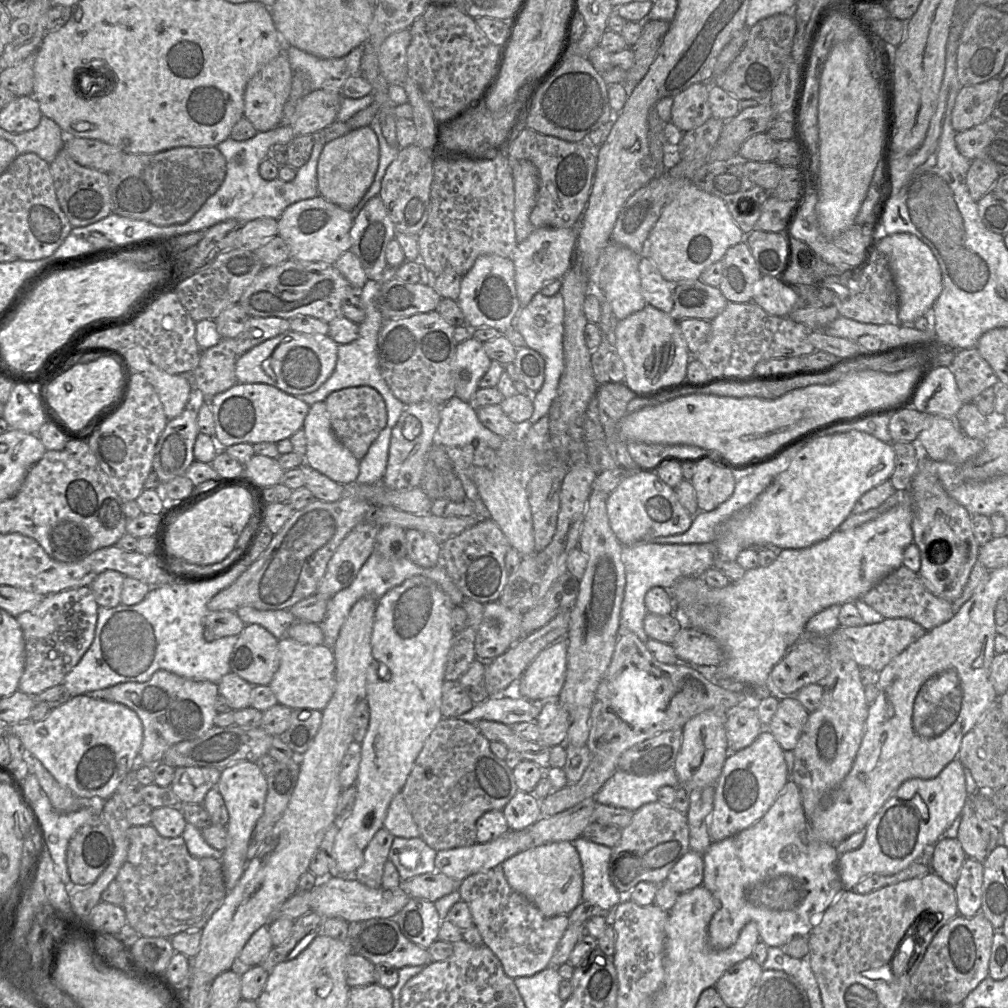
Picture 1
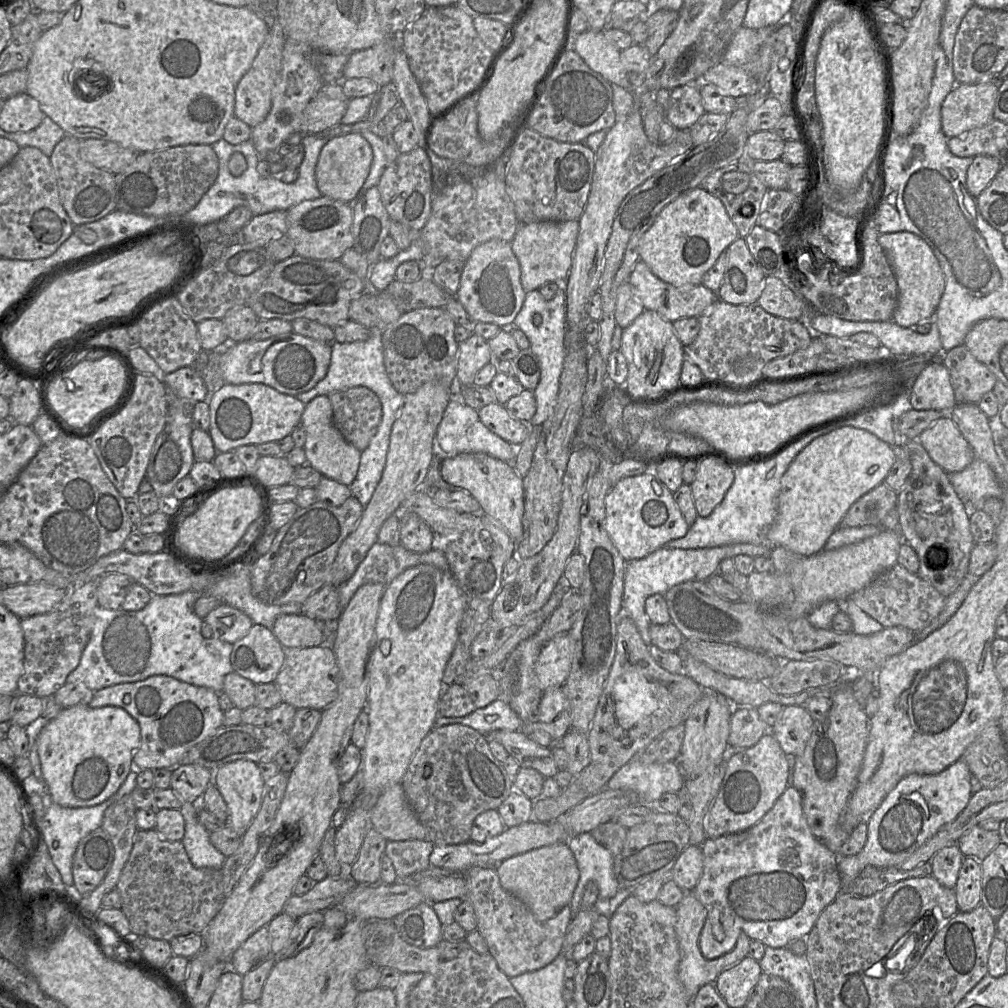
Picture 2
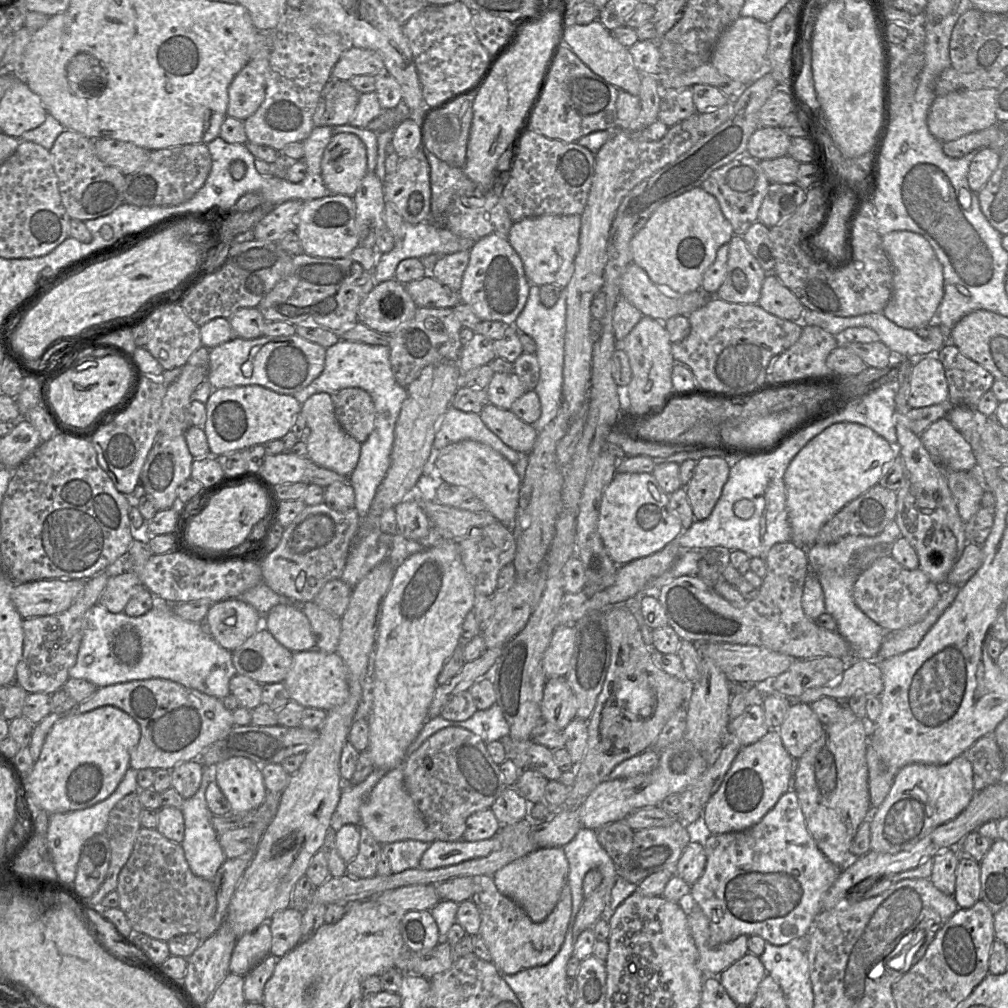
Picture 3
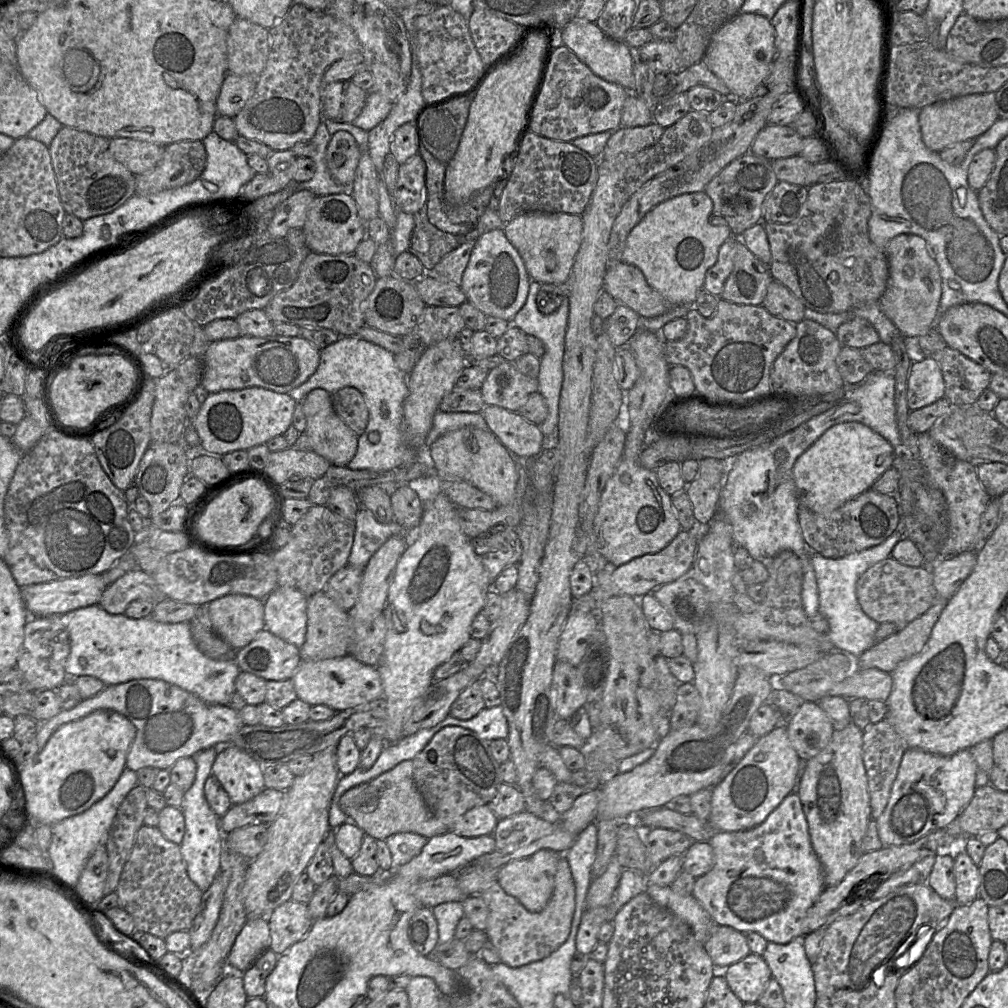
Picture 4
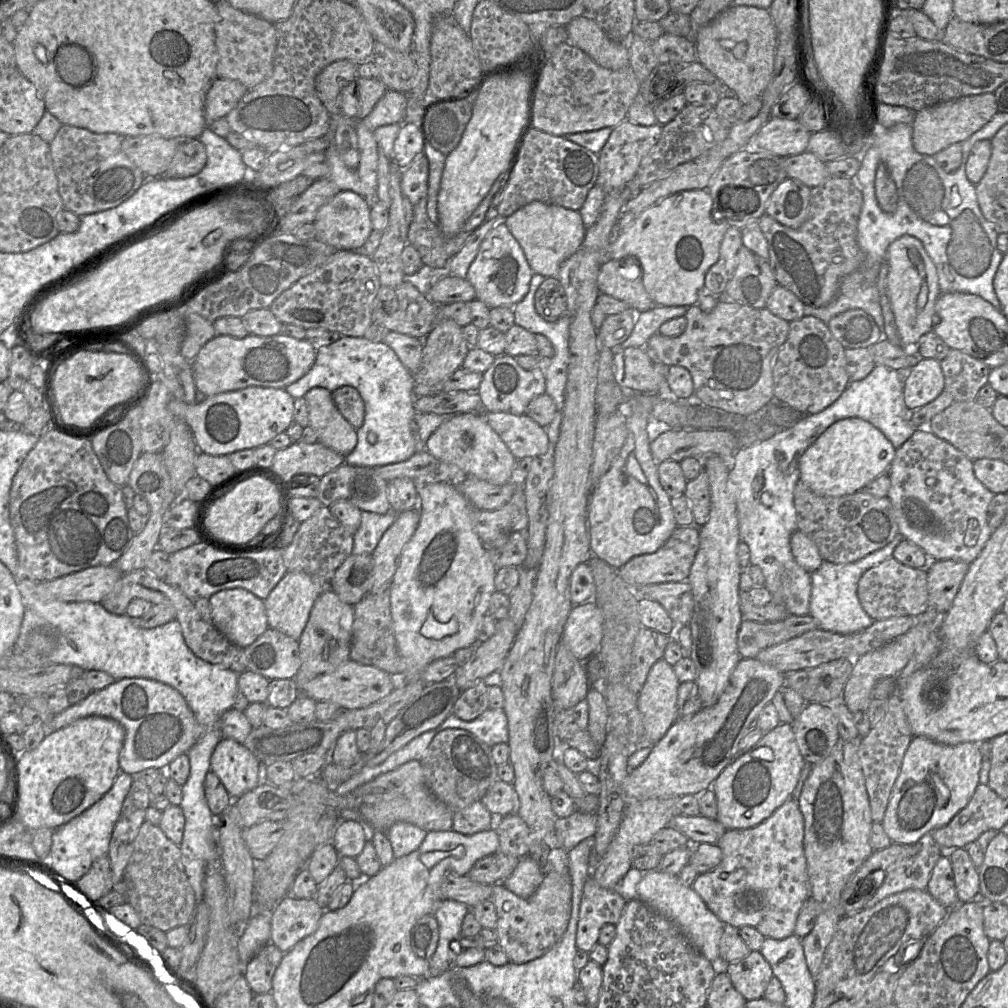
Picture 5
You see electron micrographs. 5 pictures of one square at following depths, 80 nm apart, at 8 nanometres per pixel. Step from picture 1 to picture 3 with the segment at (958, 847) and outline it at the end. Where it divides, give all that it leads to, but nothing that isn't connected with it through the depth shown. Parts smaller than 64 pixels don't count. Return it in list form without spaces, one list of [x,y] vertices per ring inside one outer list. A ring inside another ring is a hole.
[[[954,848],[946,849],[933,857],[930,880],[937,889],[947,895],[954,895],[959,860],[960,854]]]

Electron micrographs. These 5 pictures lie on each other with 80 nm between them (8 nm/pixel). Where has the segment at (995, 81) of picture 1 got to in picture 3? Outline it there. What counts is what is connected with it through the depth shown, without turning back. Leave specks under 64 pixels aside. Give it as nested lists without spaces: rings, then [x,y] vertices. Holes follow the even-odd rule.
[[[995,88],[956,91],[945,96],[936,97],[927,115],[929,131],[936,139],[946,143],[970,133],[989,128],[998,123],[996,98],[997,89]]]

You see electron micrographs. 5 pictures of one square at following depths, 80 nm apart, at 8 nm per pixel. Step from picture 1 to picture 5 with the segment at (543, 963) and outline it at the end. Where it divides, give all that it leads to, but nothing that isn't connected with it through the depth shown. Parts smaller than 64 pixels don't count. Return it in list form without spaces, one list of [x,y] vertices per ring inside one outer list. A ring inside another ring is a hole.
[[[569,871],[547,873],[529,898],[523,899],[507,890],[503,884],[492,886],[490,897],[497,912],[495,931],[498,944],[509,962],[523,964],[546,954],[564,935],[572,912],[572,884]]]

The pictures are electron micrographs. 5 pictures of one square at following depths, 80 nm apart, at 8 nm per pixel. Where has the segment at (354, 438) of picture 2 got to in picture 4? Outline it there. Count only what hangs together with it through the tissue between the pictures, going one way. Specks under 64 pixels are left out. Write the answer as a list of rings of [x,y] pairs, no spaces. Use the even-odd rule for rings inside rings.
[[[344,387],[331,395],[336,414],[358,436],[363,434],[369,410],[362,393],[354,387]]]

